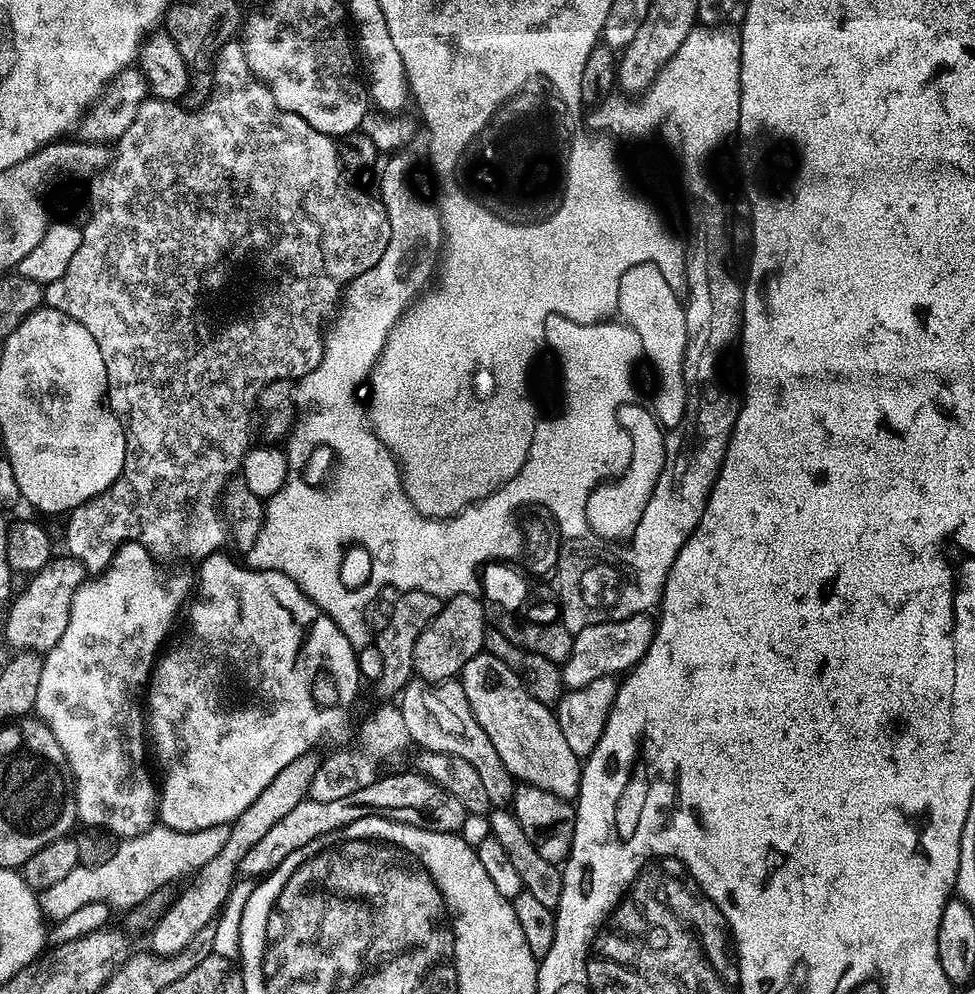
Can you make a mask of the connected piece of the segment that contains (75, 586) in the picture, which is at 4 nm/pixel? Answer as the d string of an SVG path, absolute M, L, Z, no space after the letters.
M71 556L53 558L50 563L27 581L24 589L15 593L14 599L6 609L8 617L4 620L4 636L17 653L47 654L62 638L66 622L70 622L70 606L74 594L85 583L86 573L81 564Z

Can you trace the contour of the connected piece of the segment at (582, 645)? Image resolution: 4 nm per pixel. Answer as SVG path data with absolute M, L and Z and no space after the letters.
M648 614L631 616L625 620L602 622L586 626L572 637L572 649L562 665L565 689L590 686L595 679L619 677L627 673L646 654L654 631L653 617Z

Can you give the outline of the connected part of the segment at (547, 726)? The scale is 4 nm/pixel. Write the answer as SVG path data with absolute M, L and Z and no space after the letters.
M487 650L470 658L458 679L466 690L466 702L470 702L478 726L486 730L486 738L494 742L498 758L502 758L512 777L519 783L538 786L538 790L550 790L550 794L563 800L575 801L580 793L582 760L567 745L555 711L531 696L518 674Z

